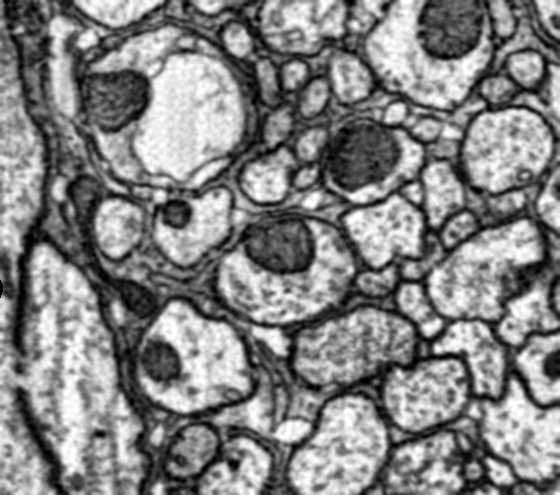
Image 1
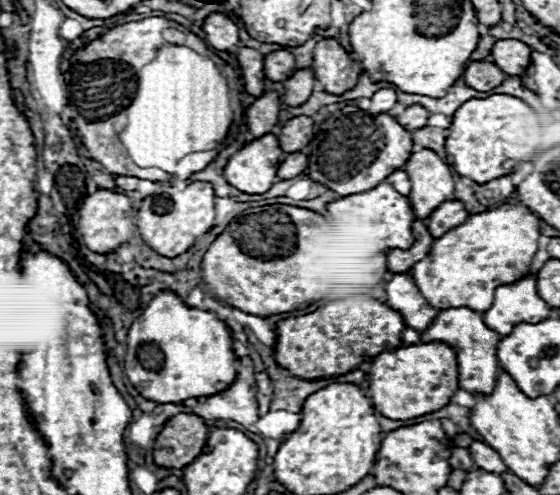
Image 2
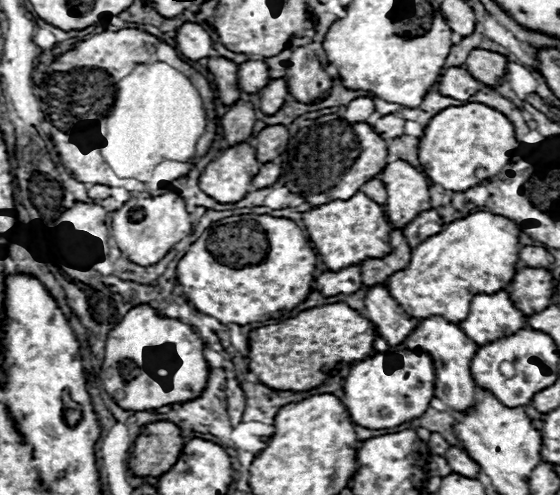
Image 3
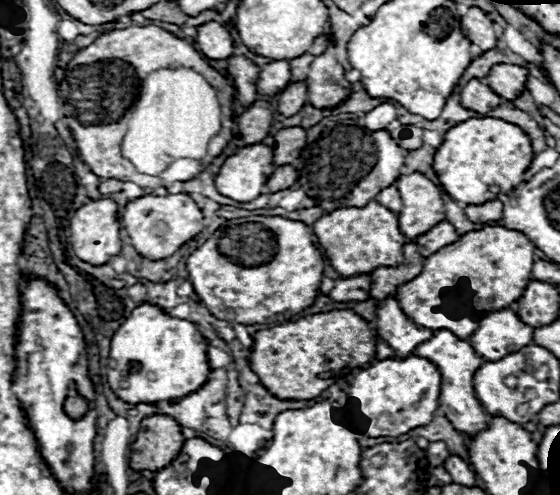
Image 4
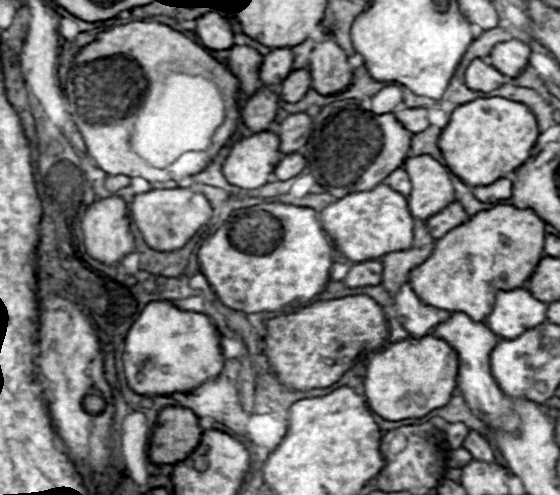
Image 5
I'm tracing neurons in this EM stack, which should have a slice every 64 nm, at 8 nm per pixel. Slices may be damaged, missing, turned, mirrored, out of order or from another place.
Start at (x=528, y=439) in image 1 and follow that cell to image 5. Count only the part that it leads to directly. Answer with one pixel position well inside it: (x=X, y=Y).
(x=532, y=455)

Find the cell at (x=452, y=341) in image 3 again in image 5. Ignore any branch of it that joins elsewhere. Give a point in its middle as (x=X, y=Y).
(x=473, y=342)

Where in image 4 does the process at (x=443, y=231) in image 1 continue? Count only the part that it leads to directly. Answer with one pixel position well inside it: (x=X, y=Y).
(x=442, y=235)

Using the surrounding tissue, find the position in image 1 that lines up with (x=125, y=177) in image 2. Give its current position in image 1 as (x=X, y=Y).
(x=138, y=185)

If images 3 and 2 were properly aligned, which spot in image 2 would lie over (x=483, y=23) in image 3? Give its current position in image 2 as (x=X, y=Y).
(x=508, y=15)

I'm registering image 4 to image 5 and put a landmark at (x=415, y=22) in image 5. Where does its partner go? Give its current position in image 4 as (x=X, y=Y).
(x=413, y=40)

